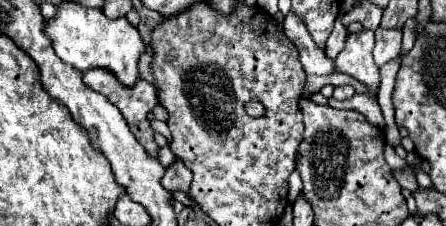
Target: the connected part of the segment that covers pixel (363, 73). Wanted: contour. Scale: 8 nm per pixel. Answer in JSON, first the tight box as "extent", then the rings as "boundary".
{"extent":[335,29,381,93],"boundary":[[[363,29],[359,33],[349,35],[345,49],[335,59],[335,71],[351,75],[359,83],[363,83],[371,93],[377,93],[381,79],[379,79],[379,69],[373,63],[371,55],[373,43],[375,43],[373,31]]]}

